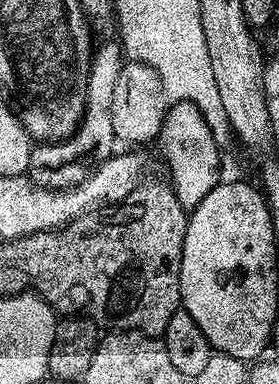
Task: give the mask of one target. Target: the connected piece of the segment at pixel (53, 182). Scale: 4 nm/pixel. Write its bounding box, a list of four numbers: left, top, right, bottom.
[29,42,124,189]

